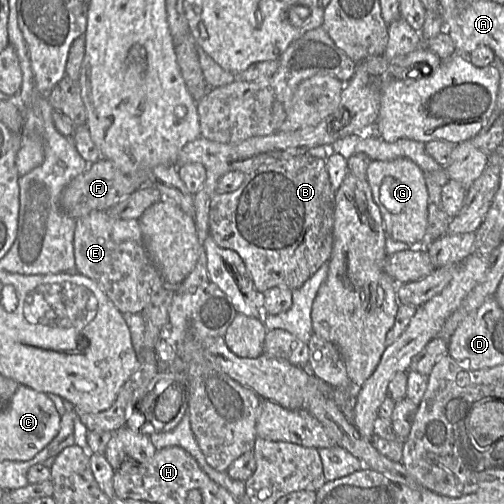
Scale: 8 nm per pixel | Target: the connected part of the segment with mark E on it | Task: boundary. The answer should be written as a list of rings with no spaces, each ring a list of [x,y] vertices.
[[[92,211],[76,220],[74,232],[75,270],[95,281],[122,313],[141,313],[154,292],[159,291],[165,282],[150,261],[143,243],[139,220],[123,220],[112,217],[108,211]]]

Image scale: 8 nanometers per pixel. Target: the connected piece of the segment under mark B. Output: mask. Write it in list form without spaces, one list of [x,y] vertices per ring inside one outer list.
[[[307,152],[299,154],[283,154],[276,160],[268,160],[253,171],[246,173],[240,187],[230,193],[216,192],[209,205],[209,235],[222,248],[230,249],[239,254],[248,270],[254,288],[264,293],[273,287],[287,287],[290,290],[300,288],[326,262],[329,262],[333,248],[335,191],[332,189],[326,168],[326,159],[317,158]]]

